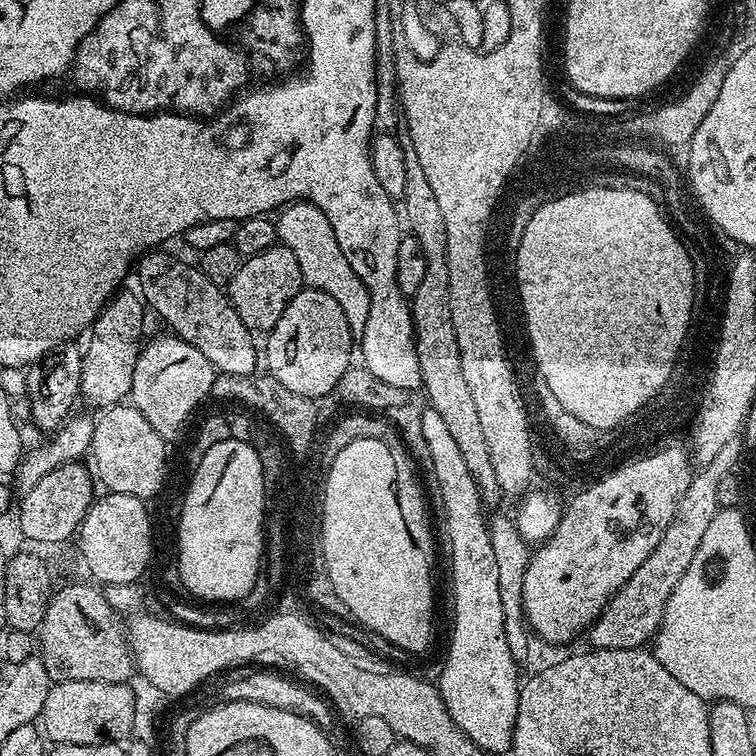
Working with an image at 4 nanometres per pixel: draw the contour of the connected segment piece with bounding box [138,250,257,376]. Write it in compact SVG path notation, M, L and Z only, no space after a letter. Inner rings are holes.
M153 250L141 255L138 260L138 272L140 268L140 288L138 292L146 301L147 307L152 308L161 316L168 320L168 324L173 333L180 339L190 342L194 350L198 350L206 362L210 362L217 373L226 376L250 376L257 371L256 368L256 344L252 341L254 337L253 329L245 326L238 310L234 310L231 300L228 299L225 289L219 284L210 282L206 274L200 272L199 267L183 264L180 260L175 260L172 256L167 256L164 250Z

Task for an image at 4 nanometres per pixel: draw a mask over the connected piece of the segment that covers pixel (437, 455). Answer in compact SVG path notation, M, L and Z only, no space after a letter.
M425 407L420 414L423 440L426 442L428 462L432 464L432 472L440 494L442 508L446 511L444 526L450 550L450 572L452 574L452 600L454 602L454 620L450 634L448 654L442 666L436 685L443 698L451 720L458 726L471 741L486 754L504 755L511 749L513 728L517 720L518 698L520 697L520 677L518 666L514 663L506 643L504 634L504 620L502 601L498 584L498 569L492 549L486 512L483 512L484 503L480 491L474 482L473 475L463 461L458 442L451 437L446 422L439 417L432 407Z

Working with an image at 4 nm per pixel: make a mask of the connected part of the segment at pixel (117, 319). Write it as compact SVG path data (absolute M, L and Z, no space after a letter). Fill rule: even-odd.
M135 292L116 293L104 305L103 311L96 317L90 332L93 334L86 350L81 355L82 374L80 375L80 397L83 403L103 410L115 404L123 403L132 392L134 366L144 344L143 299Z

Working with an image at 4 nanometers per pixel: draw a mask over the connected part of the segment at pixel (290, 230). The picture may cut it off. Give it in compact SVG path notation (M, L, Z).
M295 201L287 205L275 219L276 236L283 247L290 249L298 261L300 276L307 287L330 294L342 307L353 337L360 338L365 330L370 312L370 296L365 283L354 273L353 267L342 254L342 248L334 236L330 220L308 201Z

